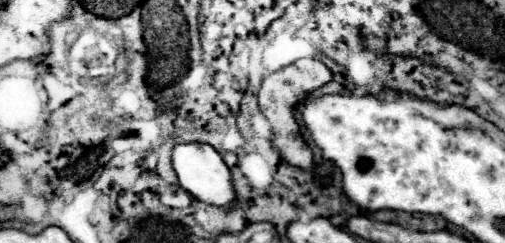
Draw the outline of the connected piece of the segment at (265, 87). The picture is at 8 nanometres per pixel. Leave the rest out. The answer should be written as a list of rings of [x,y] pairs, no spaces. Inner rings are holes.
[[[300,58],[296,62],[292,62],[290,66],[270,74],[264,82],[262,82],[262,88],[258,92],[258,102],[260,102],[260,110],[262,114],[268,118],[268,122],[272,124],[272,132],[274,132],[274,142],[282,154],[282,158],[298,168],[304,168],[304,170],[314,170],[314,162],[312,162],[312,150],[306,146],[306,142],[302,140],[302,134],[300,134],[300,128],[292,116],[292,106],[302,100],[308,92],[312,92],[314,88],[320,88],[322,84],[330,82],[332,80],[332,72],[320,62],[320,60],[314,60],[314,58]]]

